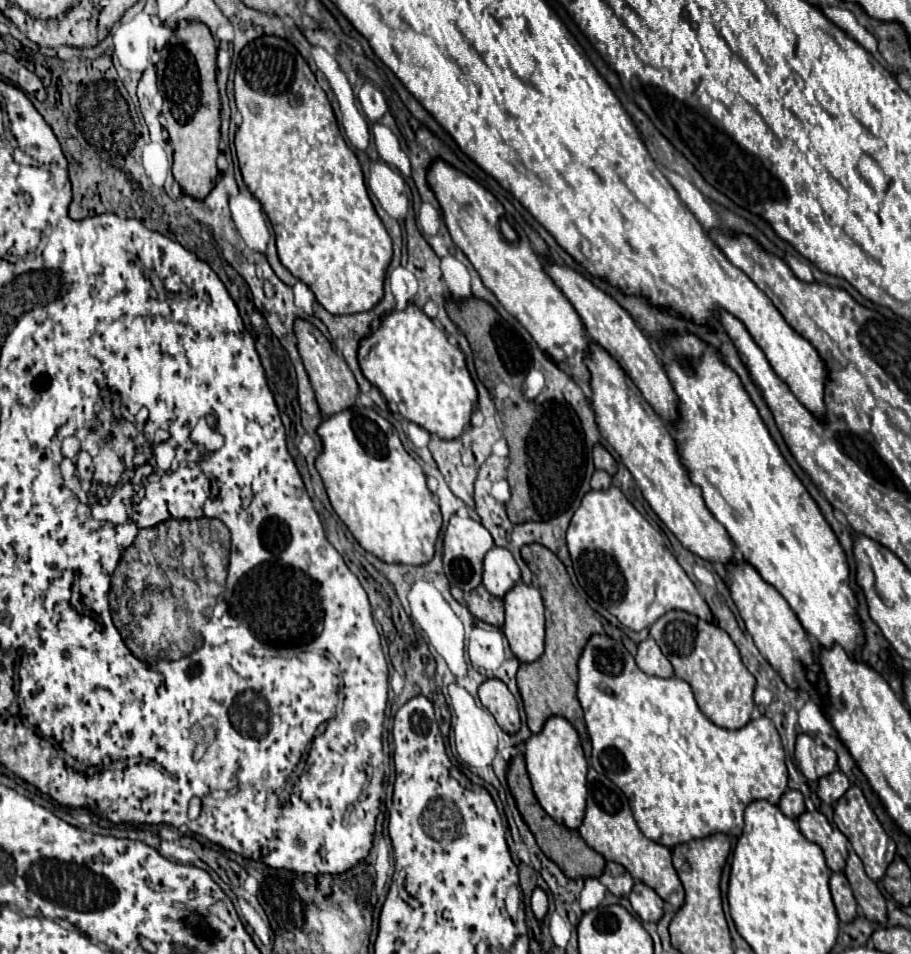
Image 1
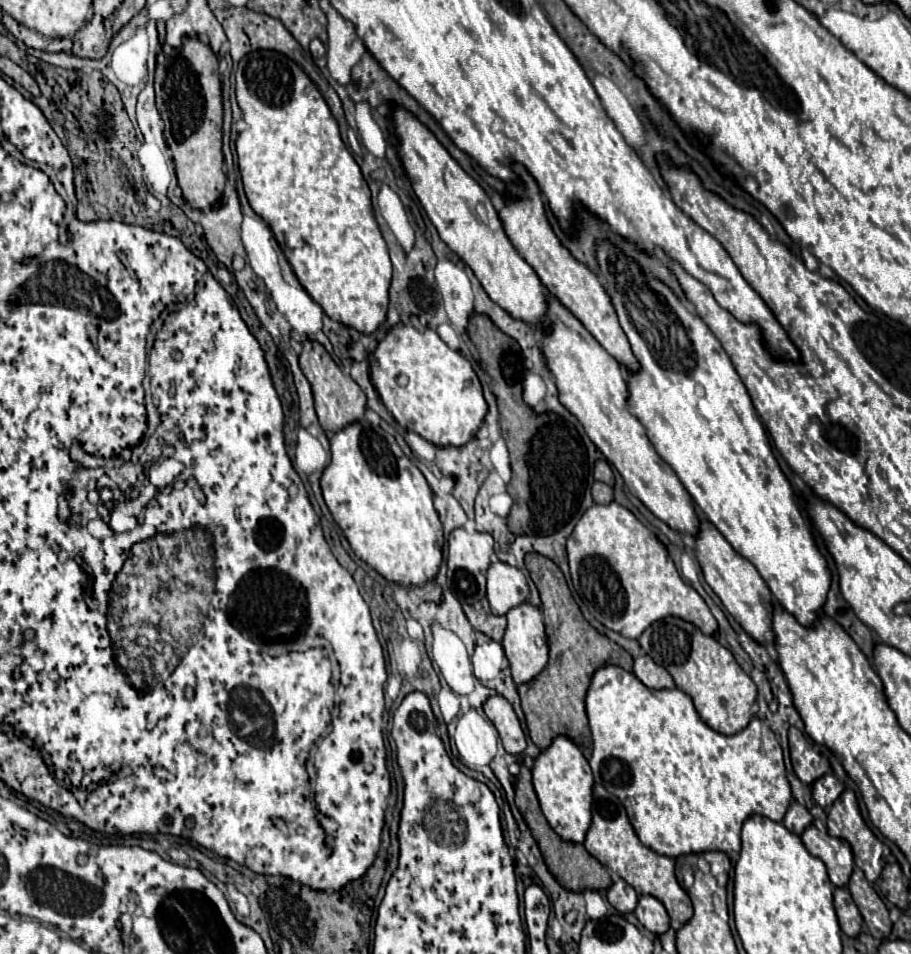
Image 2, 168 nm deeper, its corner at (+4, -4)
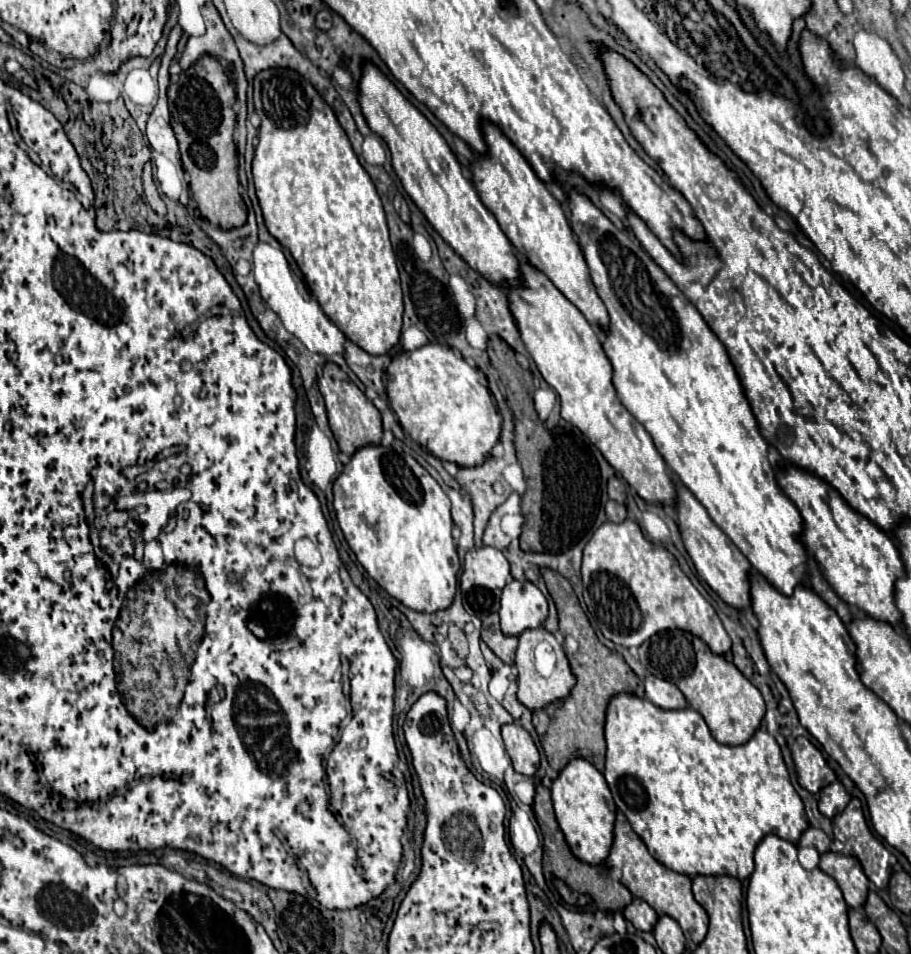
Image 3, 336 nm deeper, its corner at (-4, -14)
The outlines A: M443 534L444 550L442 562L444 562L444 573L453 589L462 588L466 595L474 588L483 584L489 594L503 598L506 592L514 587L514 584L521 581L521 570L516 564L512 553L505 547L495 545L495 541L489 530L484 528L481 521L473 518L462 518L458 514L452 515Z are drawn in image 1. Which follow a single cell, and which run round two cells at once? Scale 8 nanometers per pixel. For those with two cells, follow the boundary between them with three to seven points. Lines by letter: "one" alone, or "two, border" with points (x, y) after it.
A: two, border (495, 545), (482, 558), (481, 583)

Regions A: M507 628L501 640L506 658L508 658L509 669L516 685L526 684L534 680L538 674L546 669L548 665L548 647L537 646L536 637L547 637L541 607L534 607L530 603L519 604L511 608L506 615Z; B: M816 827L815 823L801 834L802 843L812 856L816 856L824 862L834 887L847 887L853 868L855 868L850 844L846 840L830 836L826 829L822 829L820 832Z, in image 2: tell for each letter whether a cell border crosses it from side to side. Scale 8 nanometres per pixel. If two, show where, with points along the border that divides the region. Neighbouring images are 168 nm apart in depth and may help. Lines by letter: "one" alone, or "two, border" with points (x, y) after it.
A: one
B: one

